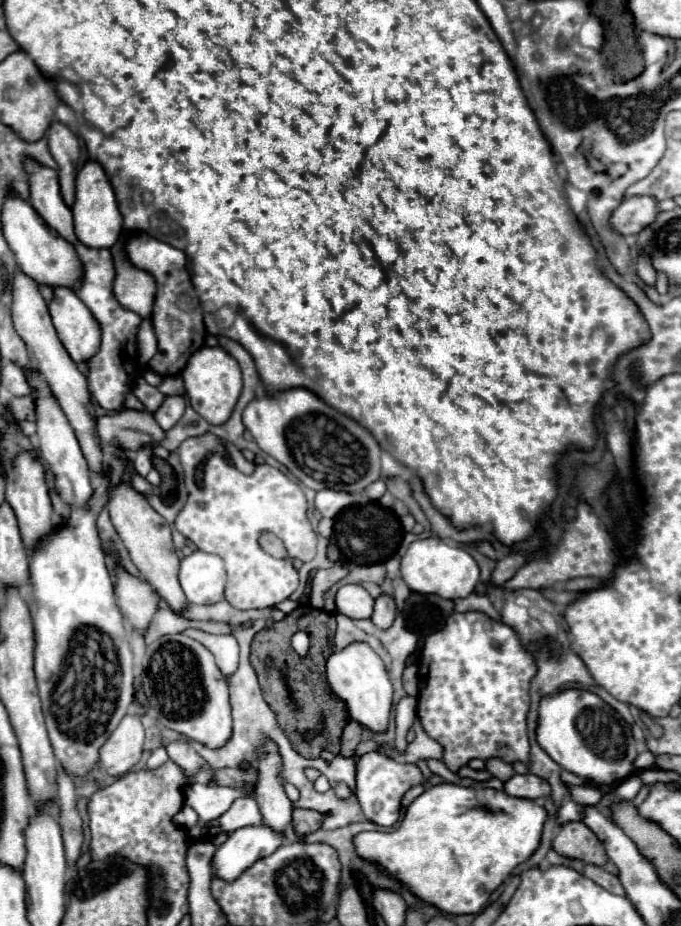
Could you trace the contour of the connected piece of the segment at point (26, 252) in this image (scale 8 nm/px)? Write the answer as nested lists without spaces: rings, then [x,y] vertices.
[[[10,193],[4,199],[2,231],[4,231],[4,237],[10,245],[10,249],[16,255],[18,267],[26,275],[32,275],[32,279],[36,279],[36,283],[44,283],[50,287],[62,285],[62,287],[72,289],[72,283],[76,283],[76,267],[80,267],[80,263],[76,263],[76,251],[72,251],[72,245],[68,241],[60,239],[60,235],[56,235],[56,231],[52,231],[44,223],[44,219],[40,219],[36,209],[16,193]]]

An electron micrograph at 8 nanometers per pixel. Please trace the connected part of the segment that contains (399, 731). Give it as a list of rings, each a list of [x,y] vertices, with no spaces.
[[[404,697],[396,705],[396,749],[400,753],[406,753],[406,733],[416,717],[416,697]]]

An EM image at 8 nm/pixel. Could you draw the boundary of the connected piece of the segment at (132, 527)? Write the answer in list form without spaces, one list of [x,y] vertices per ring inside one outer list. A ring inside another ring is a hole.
[[[120,481],[118,485],[114,485],[110,489],[106,509],[110,511],[112,525],[118,533],[118,537],[122,539],[124,547],[128,549],[130,559],[138,567],[138,571],[152,583],[152,587],[156,587],[156,591],[160,591],[160,597],[164,601],[168,601],[168,605],[172,609],[182,609],[186,605],[186,597],[184,597],[180,583],[178,583],[178,563],[180,563],[180,559],[176,557],[176,549],[172,545],[172,535],[170,535],[170,525],[166,523],[166,519],[160,517],[150,507],[146,497],[142,493],[138,493],[126,481]]]

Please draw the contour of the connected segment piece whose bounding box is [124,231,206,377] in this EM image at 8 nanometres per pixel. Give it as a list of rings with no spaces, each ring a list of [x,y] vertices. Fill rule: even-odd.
[[[132,231],[130,239],[126,239],[124,243],[124,251],[128,261],[142,269],[148,271],[154,279],[156,279],[156,301],[154,301],[154,309],[152,309],[152,323],[154,323],[154,331],[158,337],[158,353],[150,359],[150,369],[162,377],[170,377],[170,375],[178,375],[186,363],[188,357],[192,355],[192,351],[198,351],[200,347],[204,347],[204,319],[202,319],[202,307],[198,303],[198,297],[194,293],[190,275],[186,271],[186,253],[162,243],[154,237],[150,237],[144,231]],[[176,317],[180,319],[182,327],[178,331],[170,331],[168,321]]]

